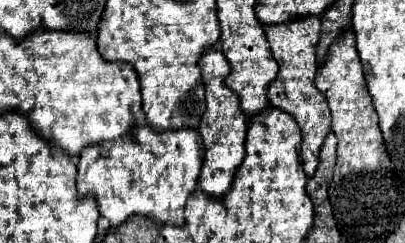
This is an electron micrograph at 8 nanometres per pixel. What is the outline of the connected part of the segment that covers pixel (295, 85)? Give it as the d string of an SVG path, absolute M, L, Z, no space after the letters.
M305 16L297 18L287 24L273 24L265 26L267 40L271 44L273 58L279 64L277 78L267 88L269 104L285 110L295 118L295 122L301 128L303 144L301 144L301 160L307 176L313 176L317 164L319 164L319 150L325 142L325 136L331 132L331 114L329 106L325 102L325 96L315 86L315 74L317 74L317 58L315 58L315 46L319 40L321 22L317 16Z

